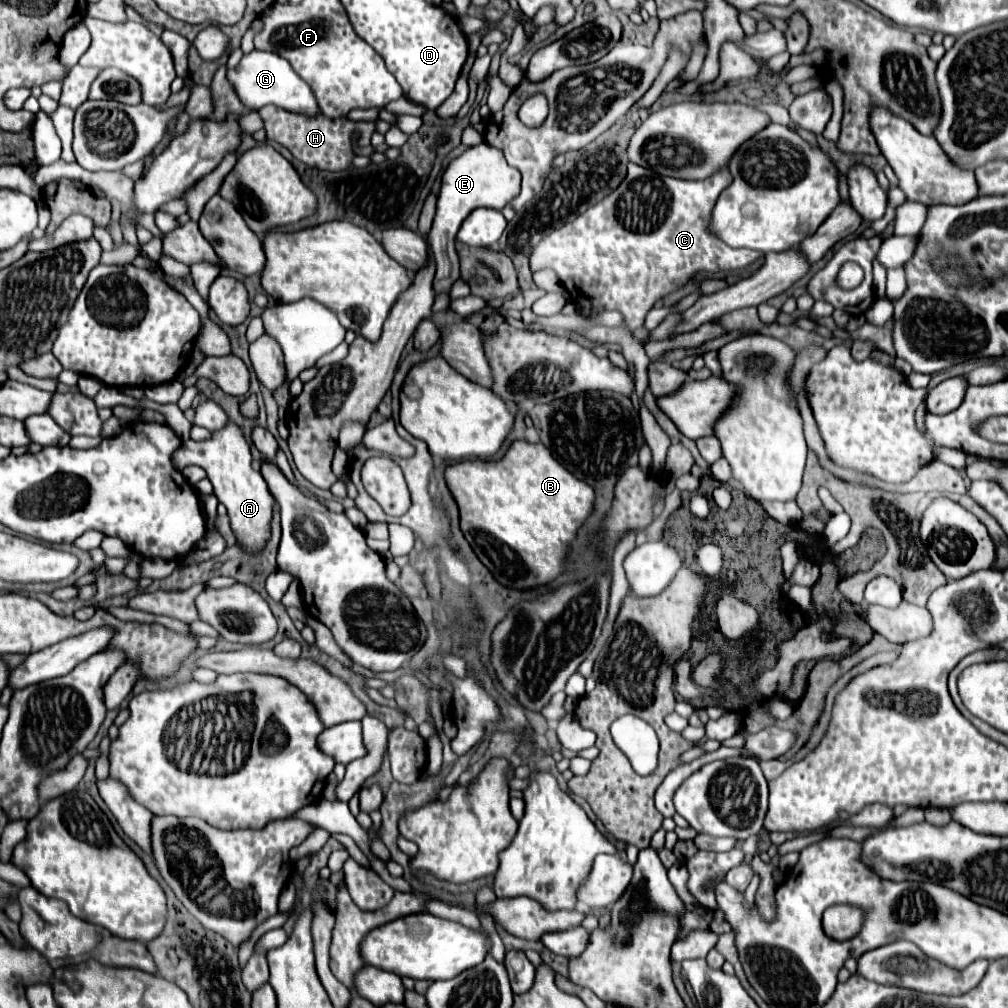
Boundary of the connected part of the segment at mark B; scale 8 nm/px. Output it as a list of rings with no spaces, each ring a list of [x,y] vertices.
[[[513,440],[497,460],[463,460],[445,468],[445,482],[457,508],[465,540],[497,582],[527,590],[561,572],[567,544],[591,514],[595,494],[569,474],[541,442]]]

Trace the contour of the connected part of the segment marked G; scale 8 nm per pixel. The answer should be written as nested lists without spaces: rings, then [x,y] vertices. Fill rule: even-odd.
[[[253,50],[249,54],[243,54],[241,62],[235,68],[227,70],[227,80],[233,86],[235,94],[239,96],[241,104],[247,106],[249,110],[259,110],[267,104],[275,104],[279,108],[287,108],[291,112],[303,112],[303,114],[309,114],[309,116],[317,116],[321,112],[313,92],[307,86],[307,82],[303,82],[293,72],[289,62],[281,56],[277,56],[275,52]]]

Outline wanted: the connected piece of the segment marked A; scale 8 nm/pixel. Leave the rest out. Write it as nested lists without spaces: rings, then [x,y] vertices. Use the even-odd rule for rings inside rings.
[[[229,422],[219,432],[213,432],[213,438],[205,442],[195,442],[195,440],[183,442],[181,448],[173,454],[173,464],[177,464],[179,470],[183,470],[189,464],[197,464],[207,472],[207,478],[211,480],[215,490],[213,494],[227,508],[231,530],[237,538],[237,546],[243,552],[257,554],[261,552],[261,548],[265,548],[265,540],[269,540],[269,520],[273,518],[275,500],[261,472],[251,468],[249,444],[233,422]]]

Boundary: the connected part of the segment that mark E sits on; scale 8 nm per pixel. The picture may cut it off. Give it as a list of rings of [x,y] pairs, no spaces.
[[[485,142],[465,150],[459,158],[455,158],[445,174],[443,174],[443,190],[439,192],[437,198],[437,214],[433,220],[433,228],[429,232],[429,244],[437,262],[437,274],[433,280],[435,292],[449,292],[451,284],[459,278],[459,258],[455,252],[455,234],[461,226],[461,222],[471,214],[475,208],[493,208],[493,210],[503,210],[509,200],[513,200],[519,192],[521,186],[521,174],[517,168],[509,166],[505,156],[501,152]]]

